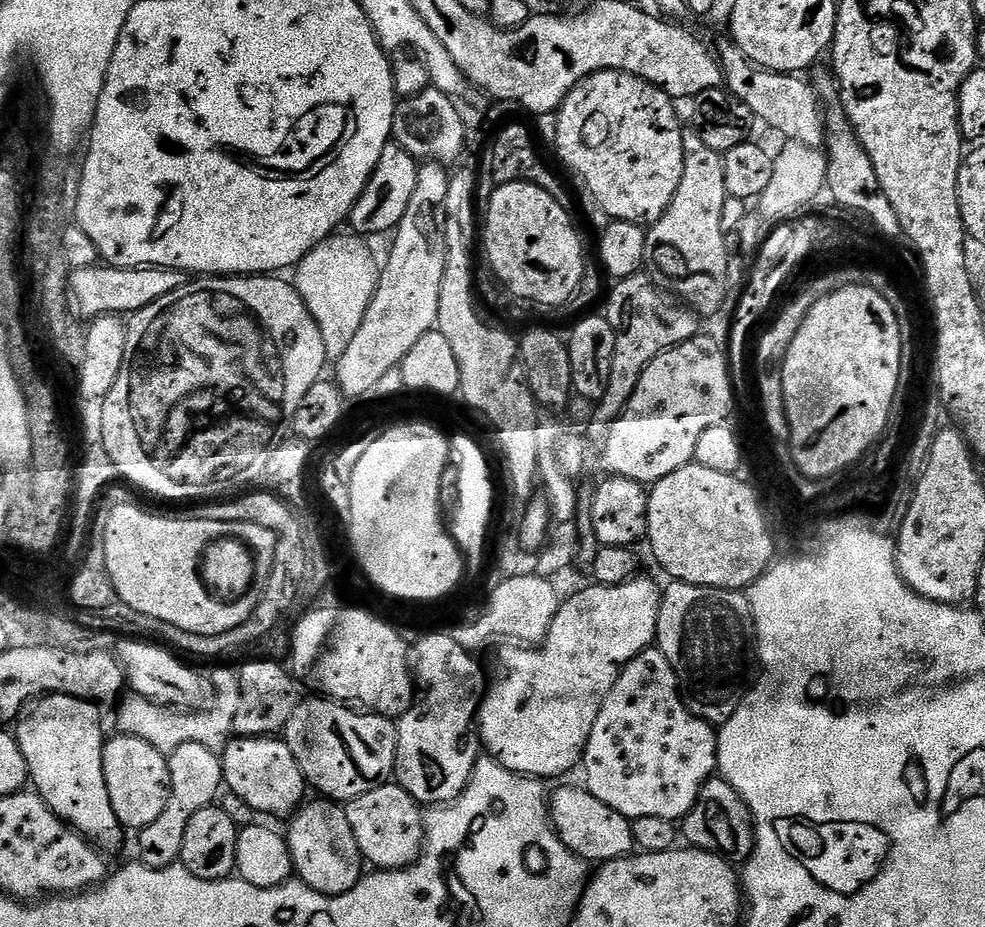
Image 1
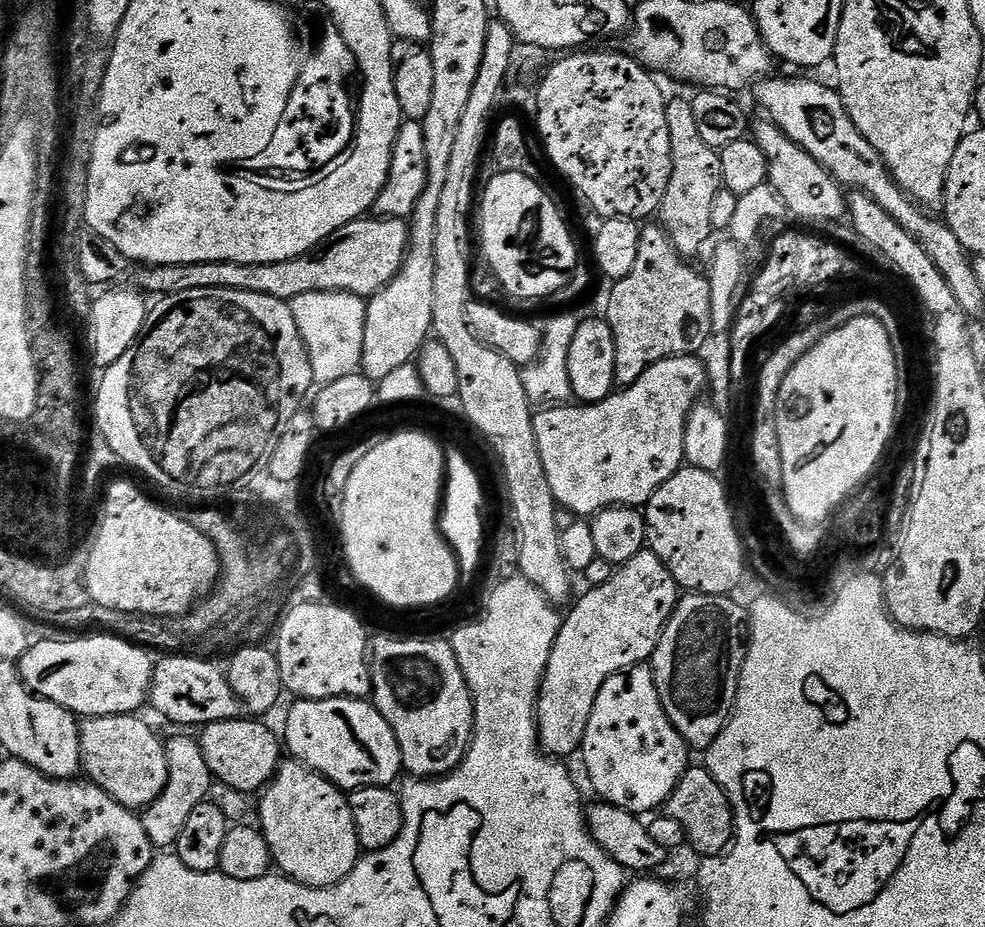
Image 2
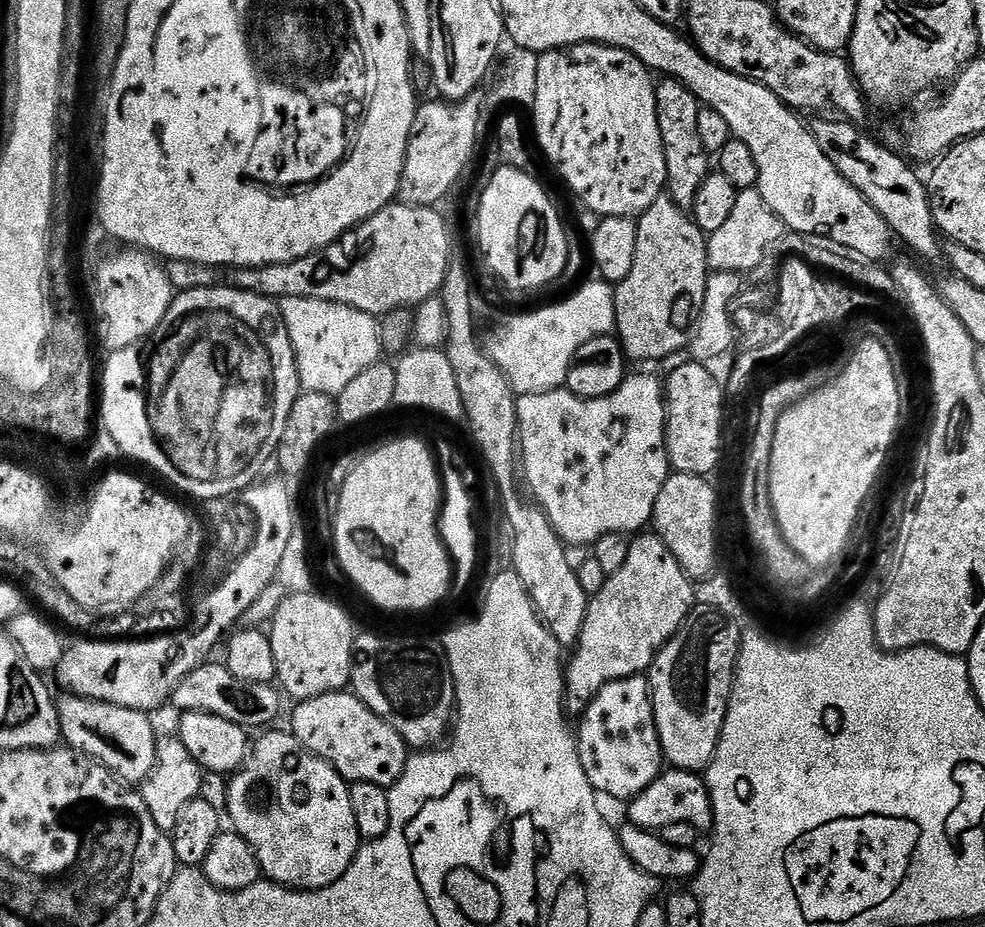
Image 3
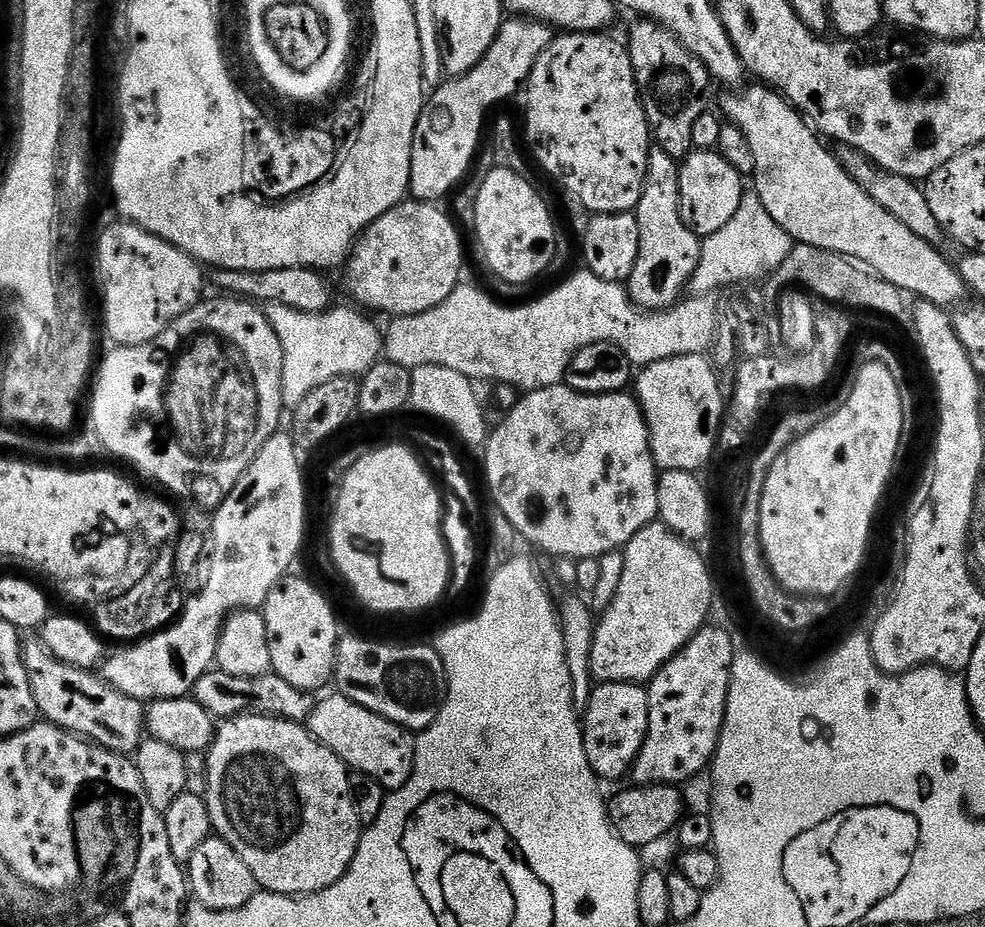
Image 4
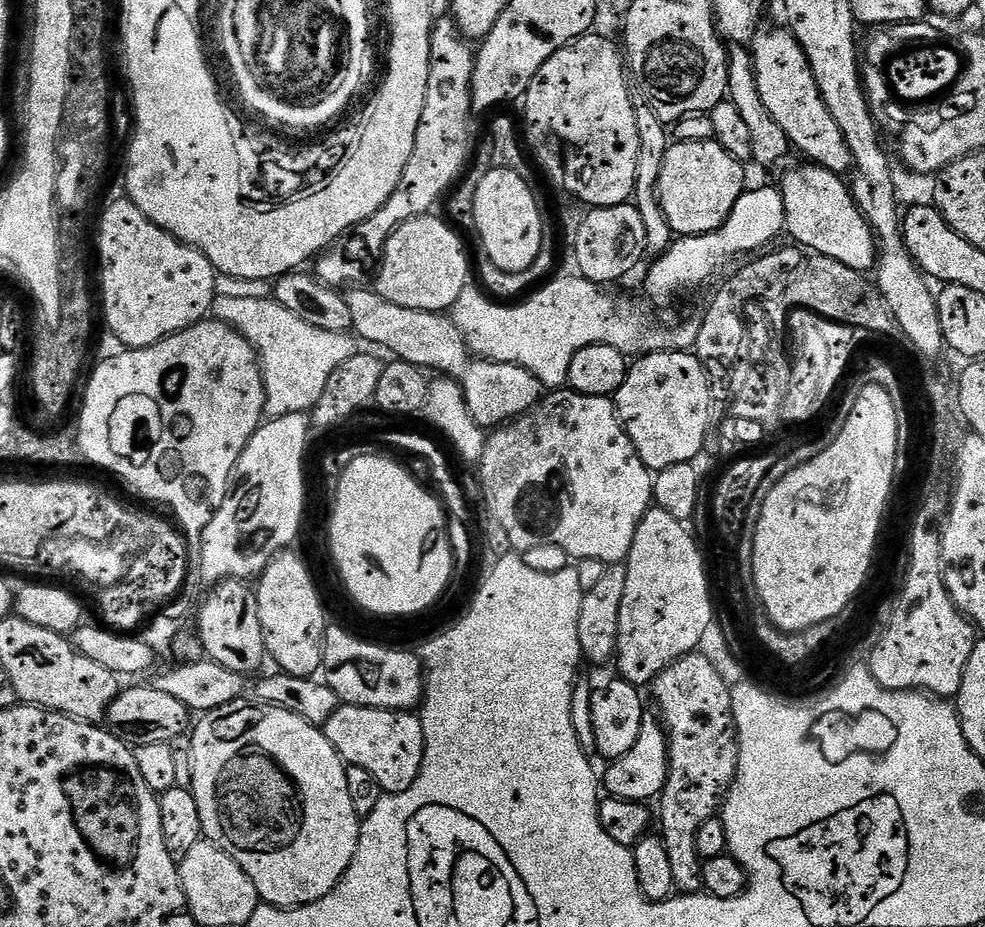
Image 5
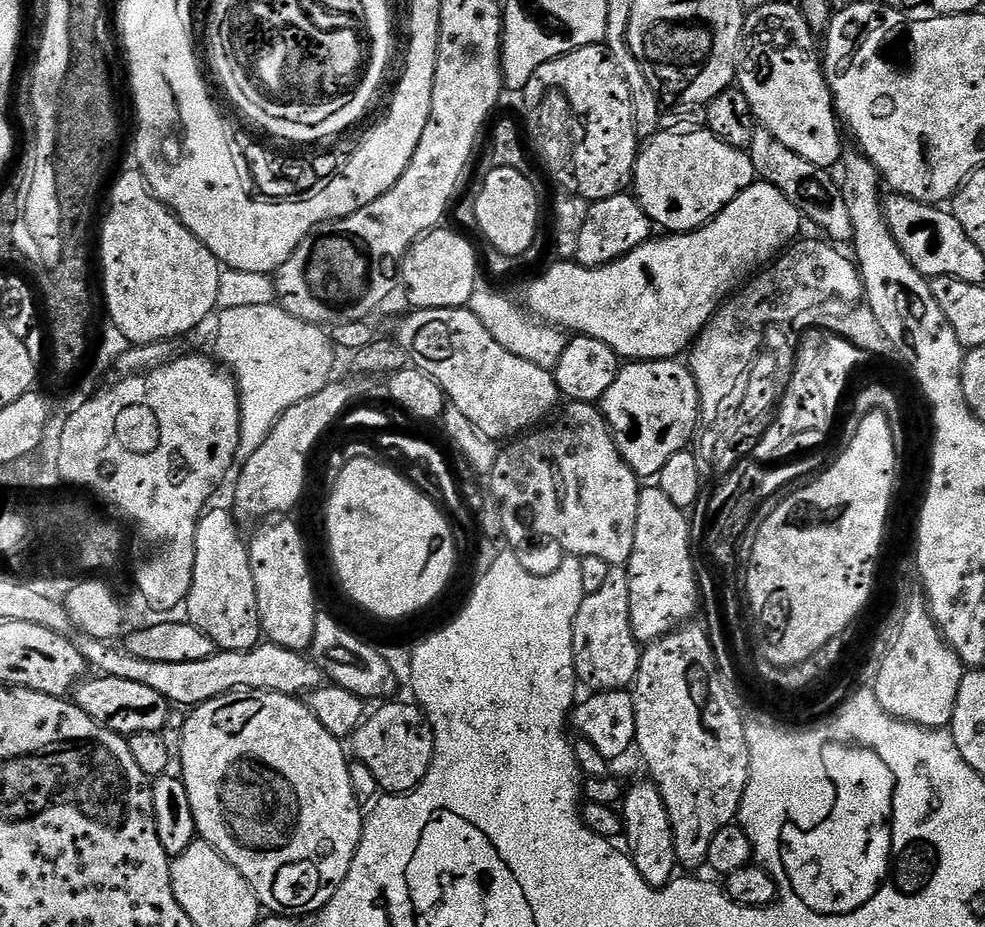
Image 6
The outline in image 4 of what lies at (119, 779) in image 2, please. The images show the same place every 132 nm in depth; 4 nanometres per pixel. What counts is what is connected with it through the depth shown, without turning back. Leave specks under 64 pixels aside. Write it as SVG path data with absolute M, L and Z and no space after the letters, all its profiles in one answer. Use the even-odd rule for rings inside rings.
M25 639L22 651L30 690L34 690L34 702L38 702L38 710L47 723L57 724L111 752L135 753L136 747L146 736L146 708L141 701L111 688L103 675L95 671L87 672L56 660L39 639Z

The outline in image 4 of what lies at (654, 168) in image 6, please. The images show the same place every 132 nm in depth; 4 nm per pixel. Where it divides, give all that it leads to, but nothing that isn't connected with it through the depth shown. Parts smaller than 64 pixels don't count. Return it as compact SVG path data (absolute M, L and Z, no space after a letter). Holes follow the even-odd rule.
M693 150L684 157L680 164L680 213L682 214L682 222L686 222L686 226L690 226L690 230L695 236L705 238L714 235L726 222L733 218L738 211L739 203L746 191L745 177L738 174L738 170L734 170L734 166L730 166L730 162L726 162L726 158L722 158L719 151L702 152Z

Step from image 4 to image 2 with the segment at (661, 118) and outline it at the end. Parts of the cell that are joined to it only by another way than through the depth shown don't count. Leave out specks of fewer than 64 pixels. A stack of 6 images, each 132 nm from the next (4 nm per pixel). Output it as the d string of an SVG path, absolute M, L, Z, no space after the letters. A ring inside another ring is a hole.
M691 99L667 101L666 126L670 126L672 177L664 201L660 203L658 220L672 239L672 245L676 247L677 252L685 258L692 258L691 256L698 255L704 247L707 249L708 239L714 236L710 213L714 198L722 187L722 162L719 151L706 146L702 134L698 134Z

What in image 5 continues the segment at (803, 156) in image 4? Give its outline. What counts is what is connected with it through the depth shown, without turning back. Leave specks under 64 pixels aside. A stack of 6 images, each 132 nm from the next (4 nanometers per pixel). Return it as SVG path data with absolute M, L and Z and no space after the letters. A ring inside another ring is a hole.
M811 162L805 163L805 168L796 168L784 176L784 181L778 184L784 193L784 223L787 235L792 235L797 240L795 243L801 249L817 256L834 258L842 262L842 266L850 266L854 270L865 274L871 273L876 267L878 259L878 241L871 226L860 212L860 207L854 202L849 185L844 184L839 175L825 168L821 168Z

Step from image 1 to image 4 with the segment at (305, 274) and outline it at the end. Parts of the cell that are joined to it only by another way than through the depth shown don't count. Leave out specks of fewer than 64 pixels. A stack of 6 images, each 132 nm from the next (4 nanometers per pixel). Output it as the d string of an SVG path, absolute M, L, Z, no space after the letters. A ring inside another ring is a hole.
M281 304L267 305L266 313L270 326L274 328L274 334L278 334L278 342L282 342L282 398L285 409L293 410L310 391L339 376L363 377L364 373L369 372L381 359L381 329L379 327L376 329L363 316L365 313L355 307L352 307L353 309L336 307L329 307L327 312L303 312L302 310L290 310L290 306Z

